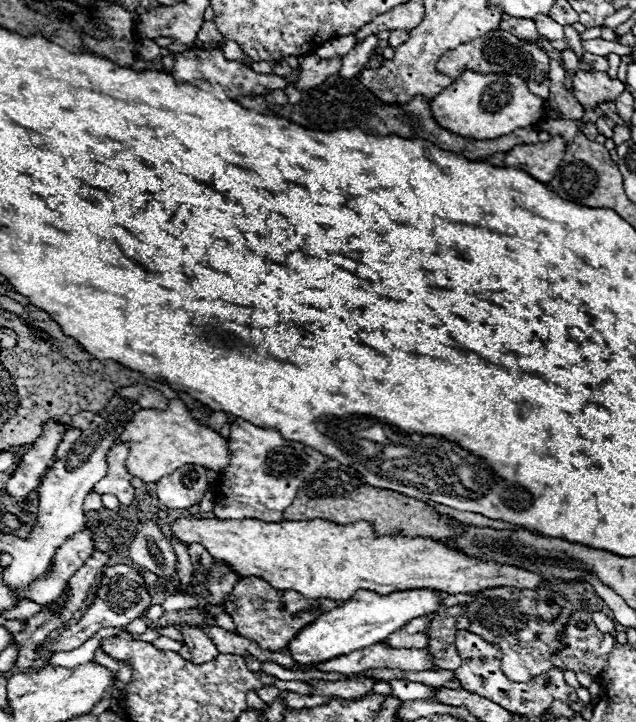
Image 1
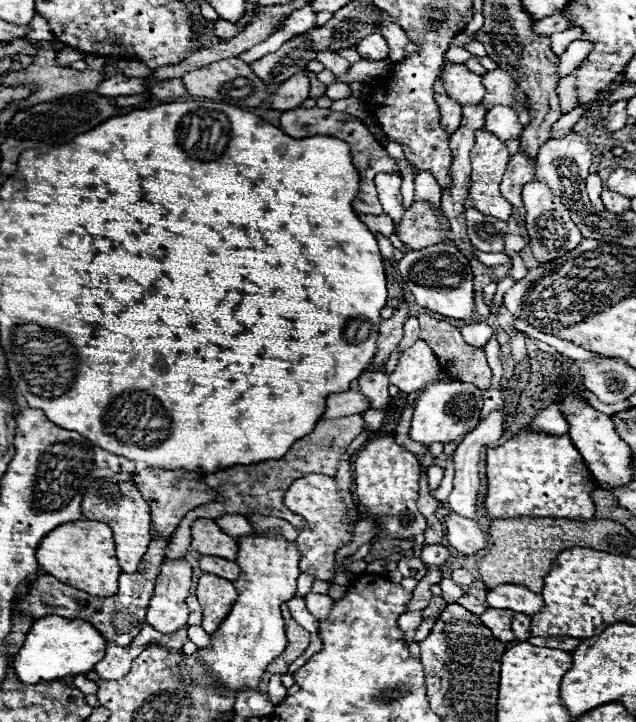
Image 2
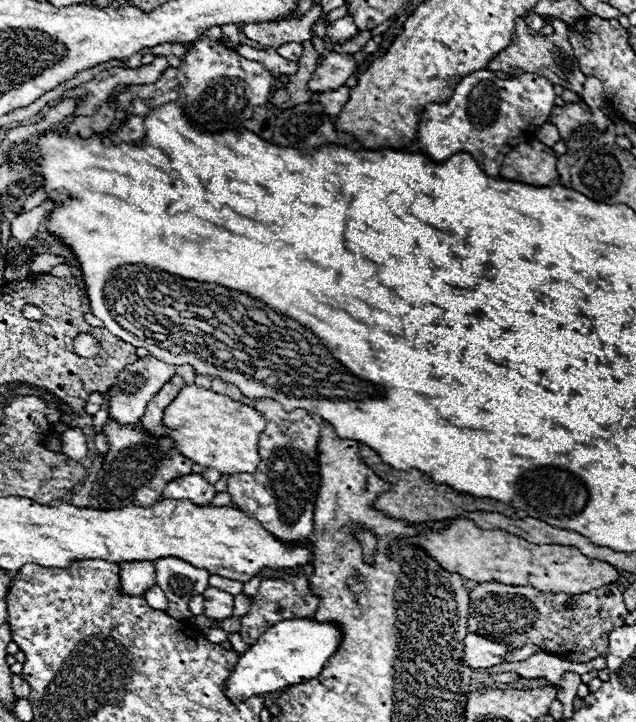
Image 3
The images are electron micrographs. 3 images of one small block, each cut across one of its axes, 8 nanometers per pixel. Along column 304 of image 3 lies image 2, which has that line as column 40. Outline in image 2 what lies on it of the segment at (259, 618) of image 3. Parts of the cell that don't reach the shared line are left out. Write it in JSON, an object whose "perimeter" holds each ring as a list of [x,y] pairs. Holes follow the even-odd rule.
{"perimeter":[[[162,538],[152,540],[152,544],[148,546],[148,552],[144,554],[140,568],[136,574],[120,574],[120,588],[118,594],[110,596],[110,598],[100,598],[100,596],[90,596],[82,590],[76,590],[48,574],[38,576],[38,580],[32,584],[28,596],[22,598],[22,602],[16,604],[16,608],[22,614],[30,614],[32,618],[42,618],[42,616],[62,616],[62,618],[82,618],[90,624],[96,626],[96,630],[108,640],[108,642],[116,642],[120,646],[128,646],[138,632],[142,630],[142,626],[146,624],[146,606],[150,602],[150,594],[154,592],[154,582],[156,576],[160,572],[160,564],[166,558],[164,550],[166,550],[168,542],[164,542]]]}

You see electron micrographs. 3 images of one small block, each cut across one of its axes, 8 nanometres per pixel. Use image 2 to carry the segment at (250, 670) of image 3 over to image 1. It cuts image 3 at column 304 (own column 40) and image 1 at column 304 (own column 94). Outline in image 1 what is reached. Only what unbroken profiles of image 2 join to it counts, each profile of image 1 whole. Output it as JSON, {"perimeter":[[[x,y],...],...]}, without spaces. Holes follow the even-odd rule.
{"perimeter":[[[430,588],[404,590],[404,592],[394,592],[388,596],[380,596],[370,590],[358,590],[350,600],[340,604],[340,608],[322,614],[310,626],[298,632],[298,636],[286,646],[286,650],[292,654],[292,658],[298,664],[326,662],[326,660],[332,660],[334,656],[350,654],[354,650],[378,644],[386,640],[392,632],[408,624],[412,618],[436,614],[440,606],[442,606],[442,594]]]}

